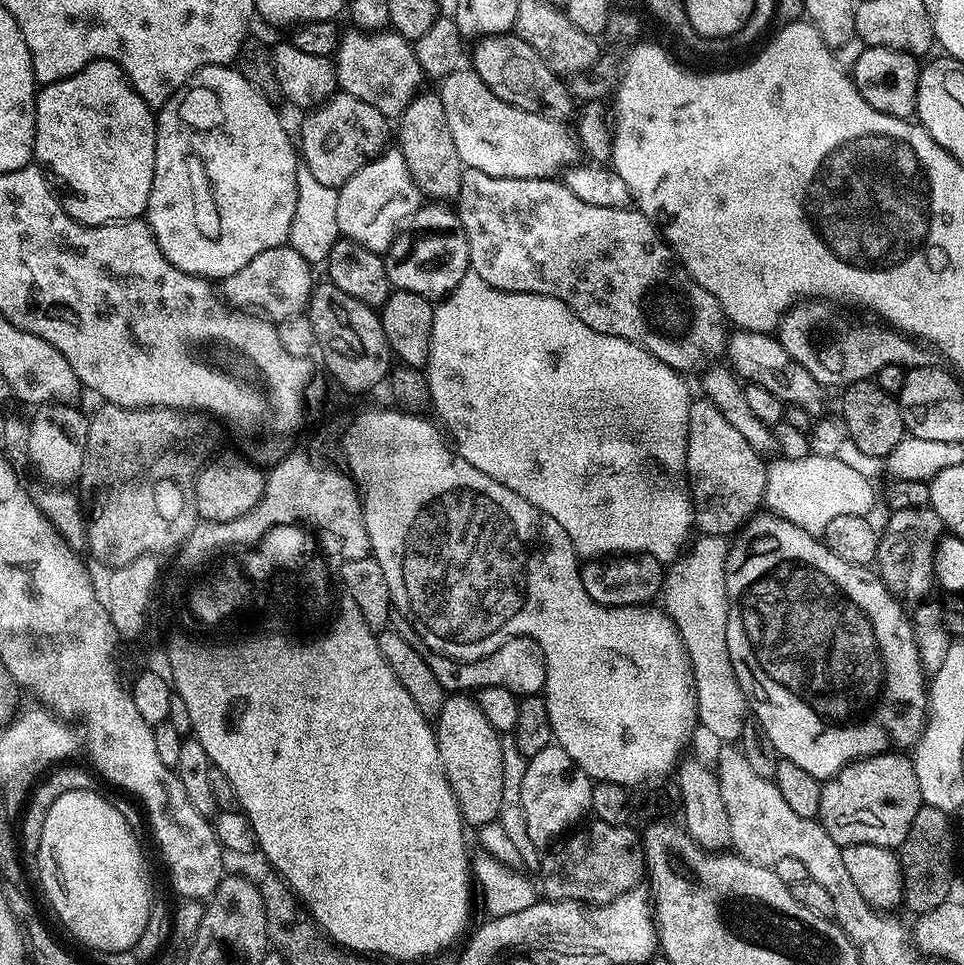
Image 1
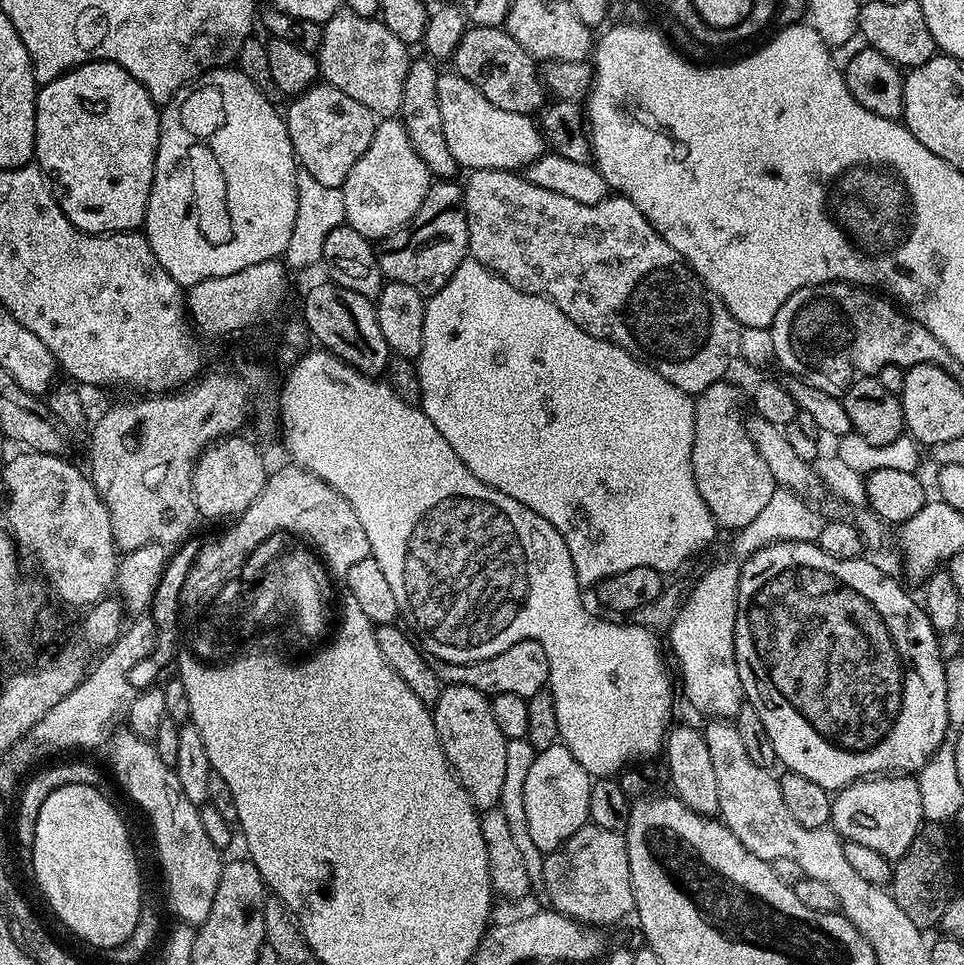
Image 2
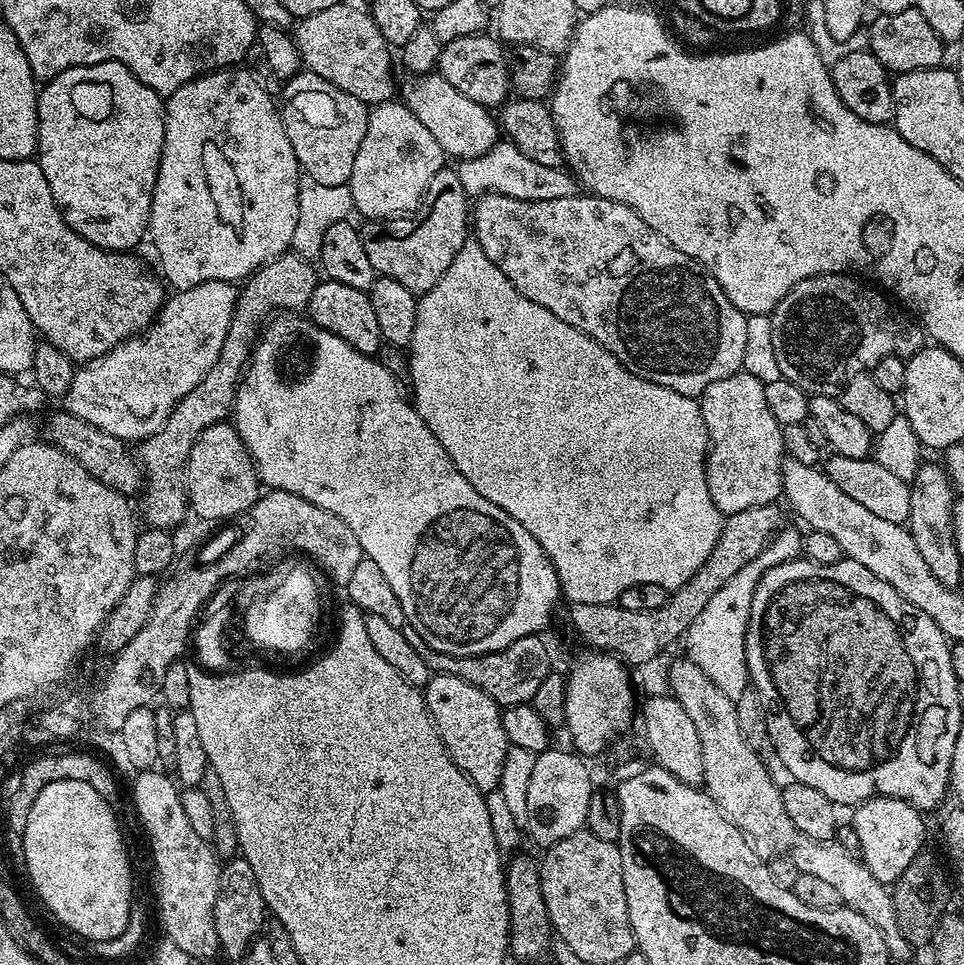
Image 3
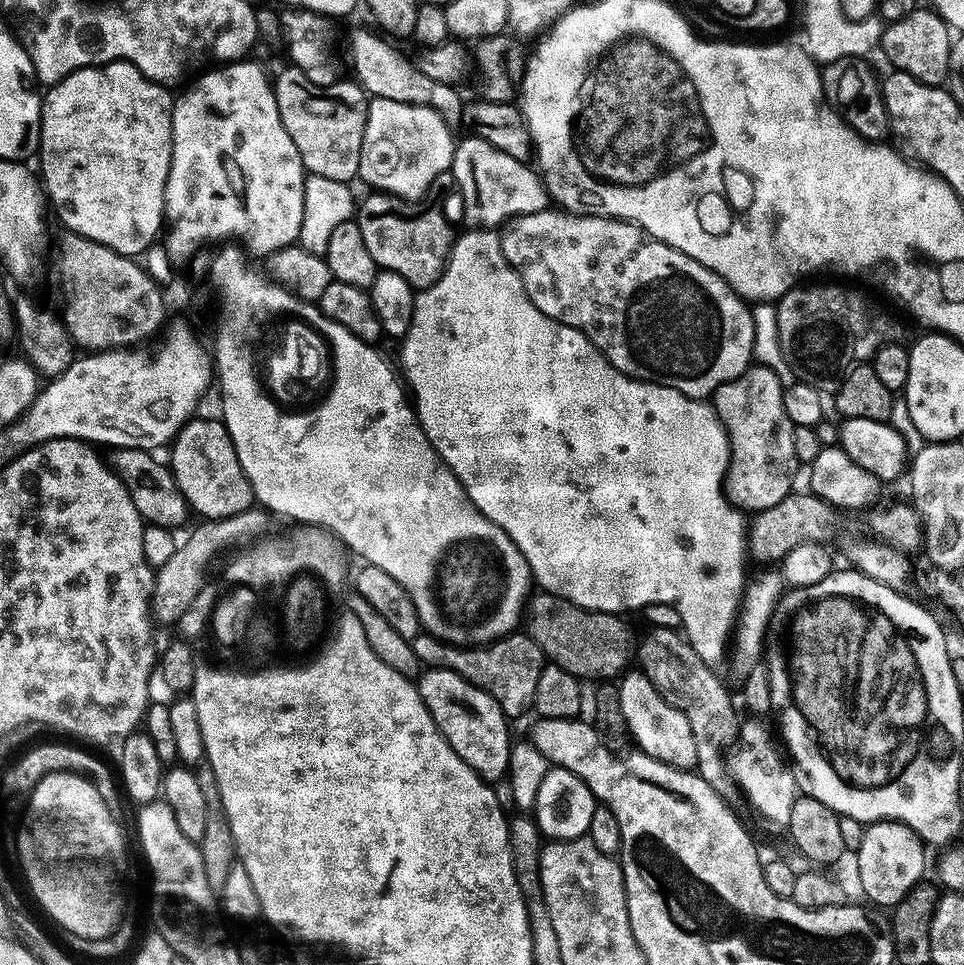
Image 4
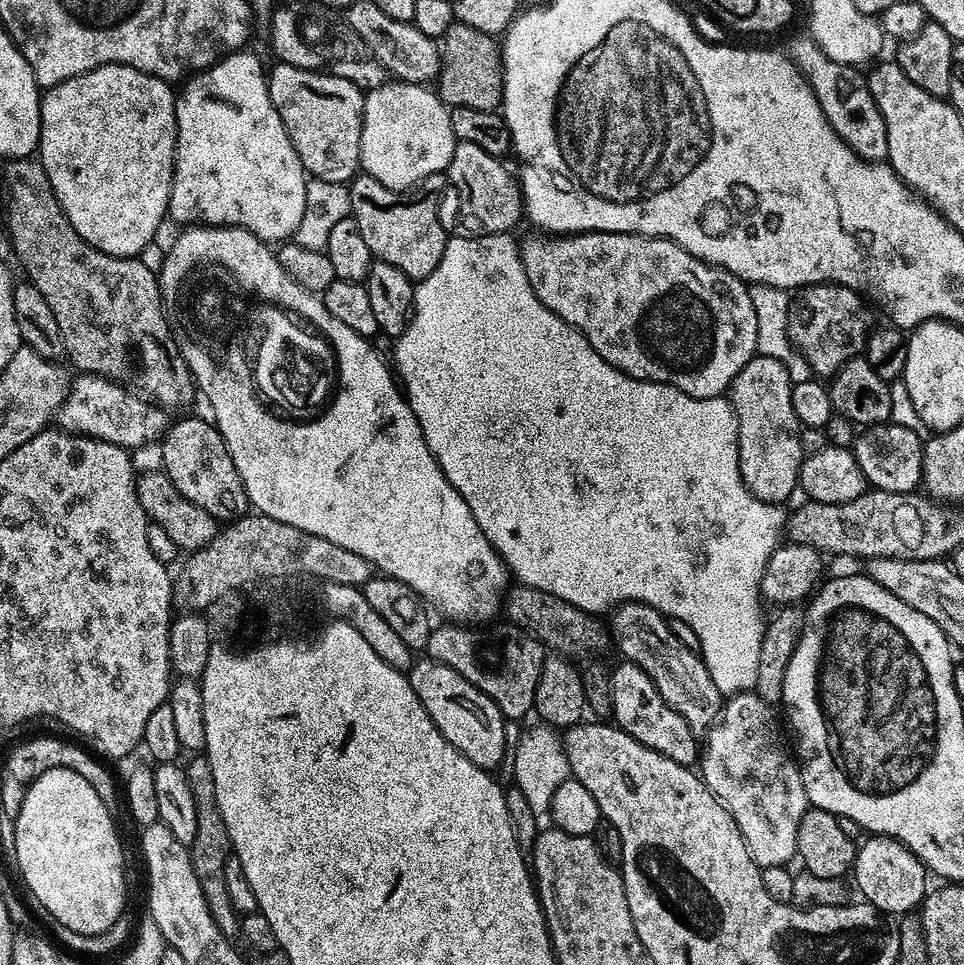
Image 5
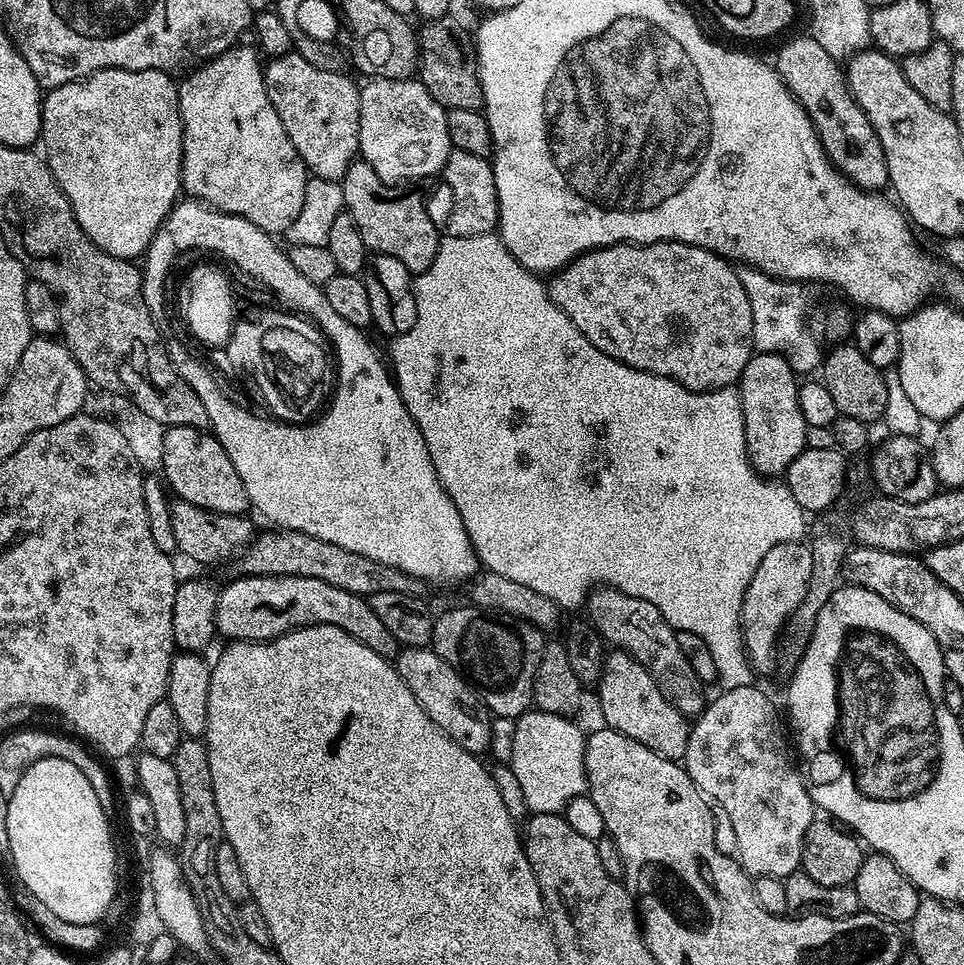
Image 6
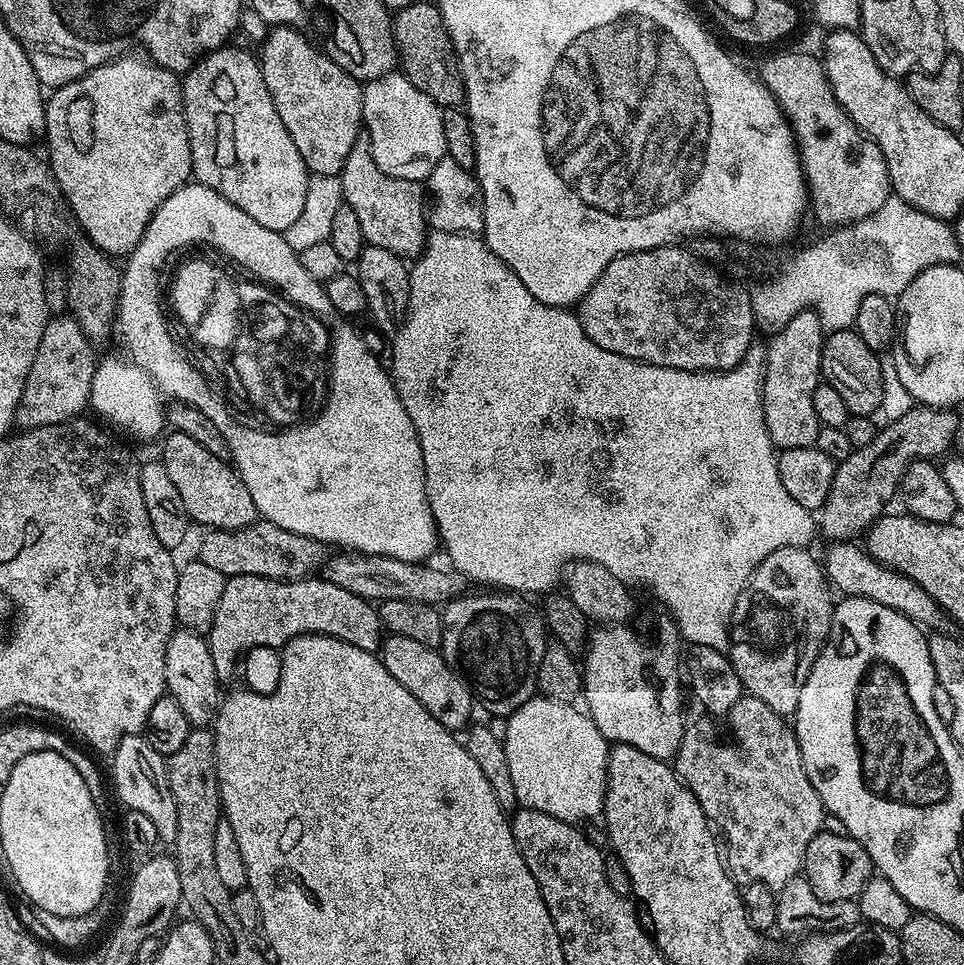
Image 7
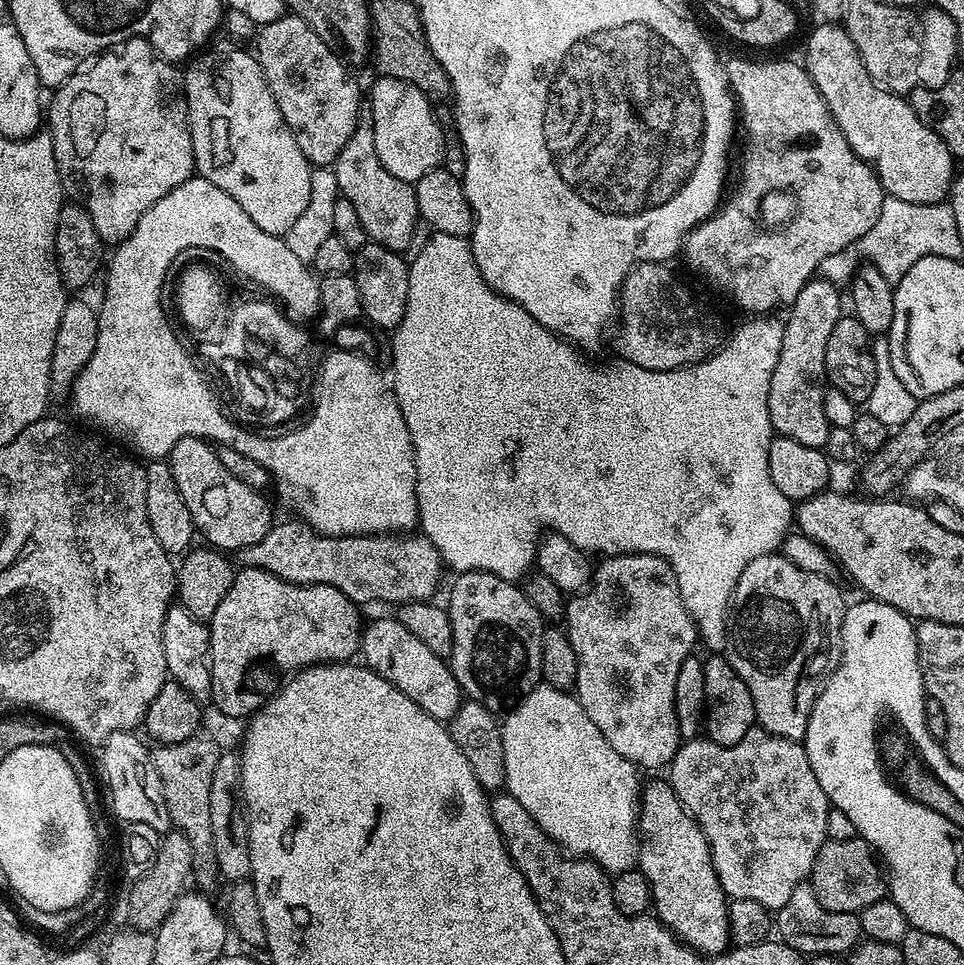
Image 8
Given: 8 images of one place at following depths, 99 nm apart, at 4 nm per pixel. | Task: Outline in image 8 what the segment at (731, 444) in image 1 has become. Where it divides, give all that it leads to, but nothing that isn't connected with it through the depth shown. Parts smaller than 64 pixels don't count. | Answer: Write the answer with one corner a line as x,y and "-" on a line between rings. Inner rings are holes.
813,278
802,286
798,298
787,309
788,316
784,320
782,334
782,354
778,354
778,366
774,366
774,378
770,378
770,422
773,433
794,438
794,442
802,442
802,446
814,446
823,449
827,435
832,428
826,422
826,409
823,408
824,390
826,387
826,341
834,331
834,326
840,321
841,289
823,278

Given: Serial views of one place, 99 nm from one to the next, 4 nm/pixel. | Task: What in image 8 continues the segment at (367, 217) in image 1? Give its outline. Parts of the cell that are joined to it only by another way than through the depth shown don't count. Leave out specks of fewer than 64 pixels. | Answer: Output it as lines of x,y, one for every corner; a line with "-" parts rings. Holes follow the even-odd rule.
380,76
372,84
370,107
374,114
374,150
378,150
382,166
386,166
394,178
402,178
402,182
415,185
416,181
443,165
444,139
436,121
434,104
426,94
422,94
422,90
418,90
418,86
402,82
393,76

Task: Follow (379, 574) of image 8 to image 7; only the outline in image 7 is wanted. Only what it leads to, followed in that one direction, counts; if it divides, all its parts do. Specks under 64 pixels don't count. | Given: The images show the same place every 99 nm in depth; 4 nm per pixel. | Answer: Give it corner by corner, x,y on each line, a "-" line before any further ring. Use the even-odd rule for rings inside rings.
263,518
233,532
213,528
203,534
205,536
200,540
198,559
226,578
261,576
271,580
306,580
323,569
330,555
329,545
323,544
321,540
282,530
282,526
274,526
274,522

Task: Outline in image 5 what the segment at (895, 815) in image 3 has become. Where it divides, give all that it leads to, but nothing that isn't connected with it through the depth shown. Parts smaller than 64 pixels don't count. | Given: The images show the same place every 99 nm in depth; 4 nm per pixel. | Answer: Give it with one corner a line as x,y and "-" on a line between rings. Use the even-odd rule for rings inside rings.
872,834
867,839
865,844
861,843
857,847
854,865
856,888
864,895
861,897
877,912
881,914
889,912
893,918
915,913
924,903
925,895
930,888
930,883
928,884
930,876
924,863
907,846
890,836

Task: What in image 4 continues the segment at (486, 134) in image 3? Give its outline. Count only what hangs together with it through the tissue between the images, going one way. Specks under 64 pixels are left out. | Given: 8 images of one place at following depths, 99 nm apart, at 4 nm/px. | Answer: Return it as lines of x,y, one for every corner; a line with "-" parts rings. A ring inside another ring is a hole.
360,28
356,32
356,49
352,52
352,62
356,66
356,74
360,86
372,98
390,98
394,102
422,104
433,108
449,126
455,126
462,120
462,104
457,89
451,84
443,84
434,78
426,78
415,63
412,64
383,35
375,31
367,32

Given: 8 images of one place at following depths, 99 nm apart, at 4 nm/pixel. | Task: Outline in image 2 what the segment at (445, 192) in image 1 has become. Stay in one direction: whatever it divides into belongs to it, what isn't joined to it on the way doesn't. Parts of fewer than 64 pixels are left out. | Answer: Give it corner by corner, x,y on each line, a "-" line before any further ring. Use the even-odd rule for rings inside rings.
416,57
409,63
403,88
400,108
400,120
412,145
418,150
419,157
427,164
431,175
439,179
453,179
458,172
458,165
446,143
442,129
442,112
438,107
437,82
439,68
429,57

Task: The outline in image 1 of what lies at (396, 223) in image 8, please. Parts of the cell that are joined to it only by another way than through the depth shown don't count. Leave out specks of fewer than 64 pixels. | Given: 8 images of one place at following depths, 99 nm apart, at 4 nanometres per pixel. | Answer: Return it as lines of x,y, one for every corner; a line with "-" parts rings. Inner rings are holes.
428,202
417,208
410,223
389,246
384,265
393,289
410,290
410,294
422,294
422,298
439,302
450,295
470,271
470,246
463,219
448,208
451,207
440,202

